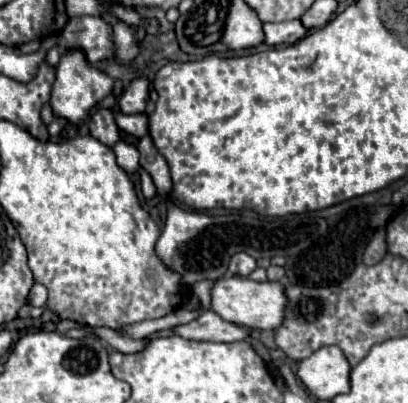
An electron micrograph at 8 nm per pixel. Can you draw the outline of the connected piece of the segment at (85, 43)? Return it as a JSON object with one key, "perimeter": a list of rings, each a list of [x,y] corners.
{"perimeter":[[[101,16],[71,18],[59,34],[61,48],[81,48],[91,64],[115,56],[115,42],[111,38],[111,24]]]}

